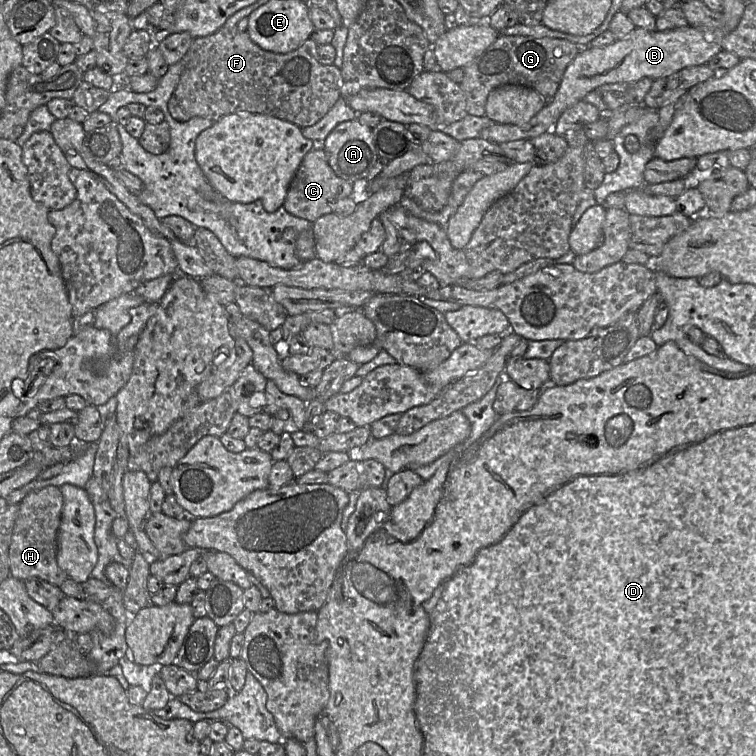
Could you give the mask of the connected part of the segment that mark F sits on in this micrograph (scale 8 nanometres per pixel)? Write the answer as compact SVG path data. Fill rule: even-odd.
M223 26L206 37L194 38L184 55L184 69L180 80L168 101L168 111L172 118L184 122L192 117L219 120L233 113L265 114L285 120L303 128L317 123L340 98L340 69L333 64L322 65L318 61L318 45L307 39L297 49L278 54L263 50L256 45L249 34L235 28Z

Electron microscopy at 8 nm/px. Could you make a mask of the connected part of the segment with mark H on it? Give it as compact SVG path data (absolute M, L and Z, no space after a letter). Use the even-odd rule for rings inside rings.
M57 486L31 491L21 500L9 547L10 576L22 581L39 578L58 587L69 578L57 564L62 509L63 495Z

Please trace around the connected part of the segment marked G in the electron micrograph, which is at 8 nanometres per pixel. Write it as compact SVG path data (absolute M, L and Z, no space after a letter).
M500 35L479 56L463 67L464 77L459 86L466 97L467 114L484 116L489 93L507 84L532 88L541 95L545 103L551 102L567 66L580 50L578 45L564 39Z

